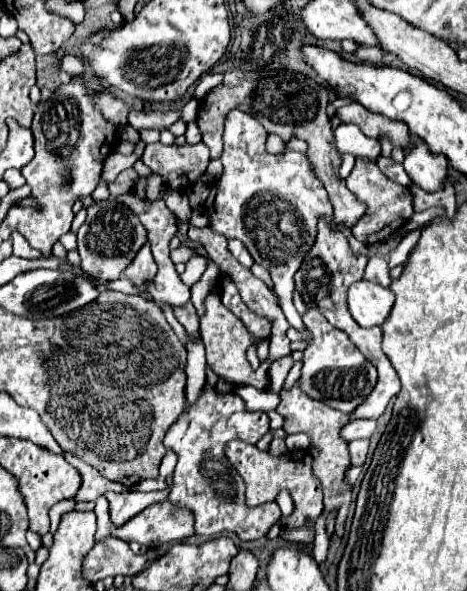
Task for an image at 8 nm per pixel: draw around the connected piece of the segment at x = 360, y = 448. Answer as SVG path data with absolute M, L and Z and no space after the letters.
M352 440L350 442L350 458L352 458L352 466L362 466L366 462L366 454L368 454L368 446L370 440Z

